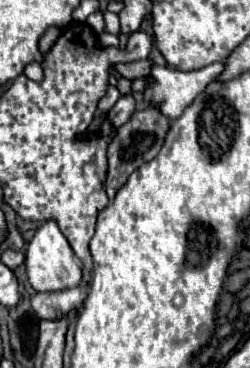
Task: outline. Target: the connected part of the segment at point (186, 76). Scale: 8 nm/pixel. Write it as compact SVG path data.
M211 63L195 71L153 67L151 75L155 77L155 83L145 89L145 99L151 105L159 105L167 117L177 119L181 117L181 111L185 111L185 107L189 107L189 103L193 103L193 99L211 81L215 81L221 71L223 63Z

